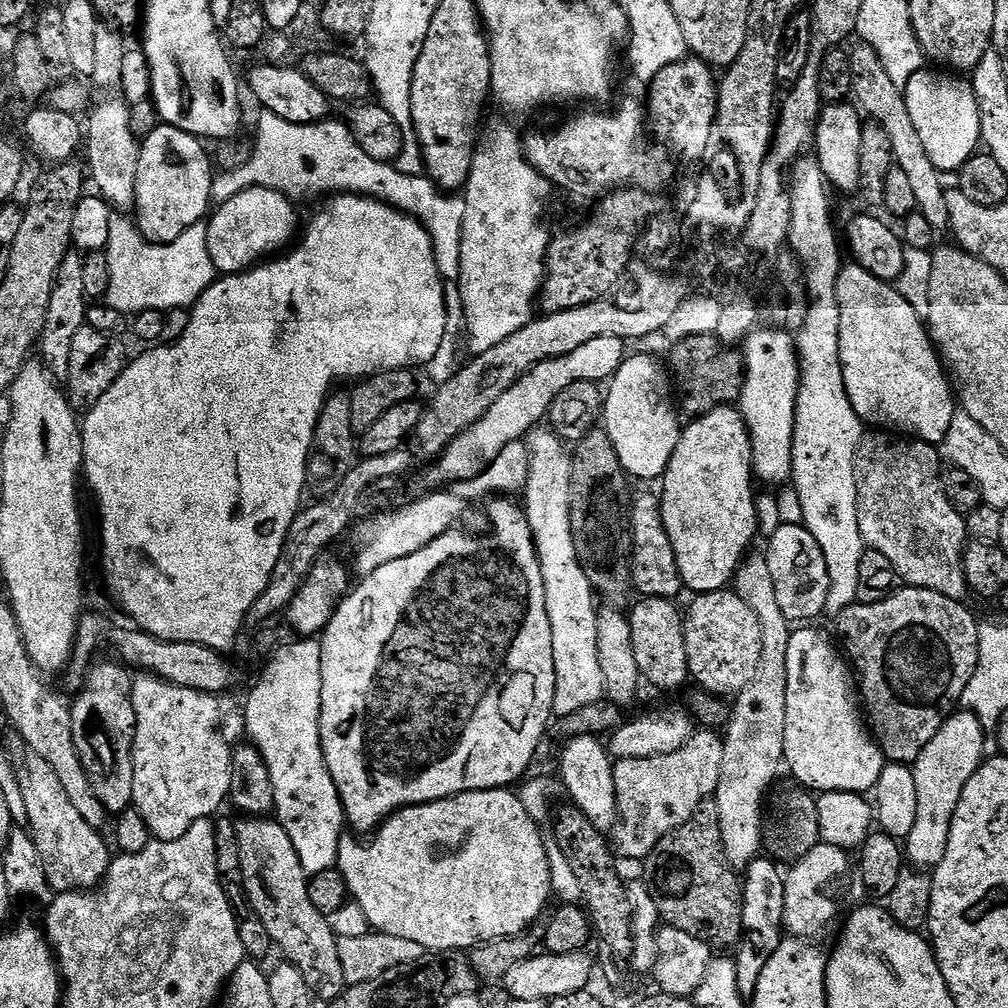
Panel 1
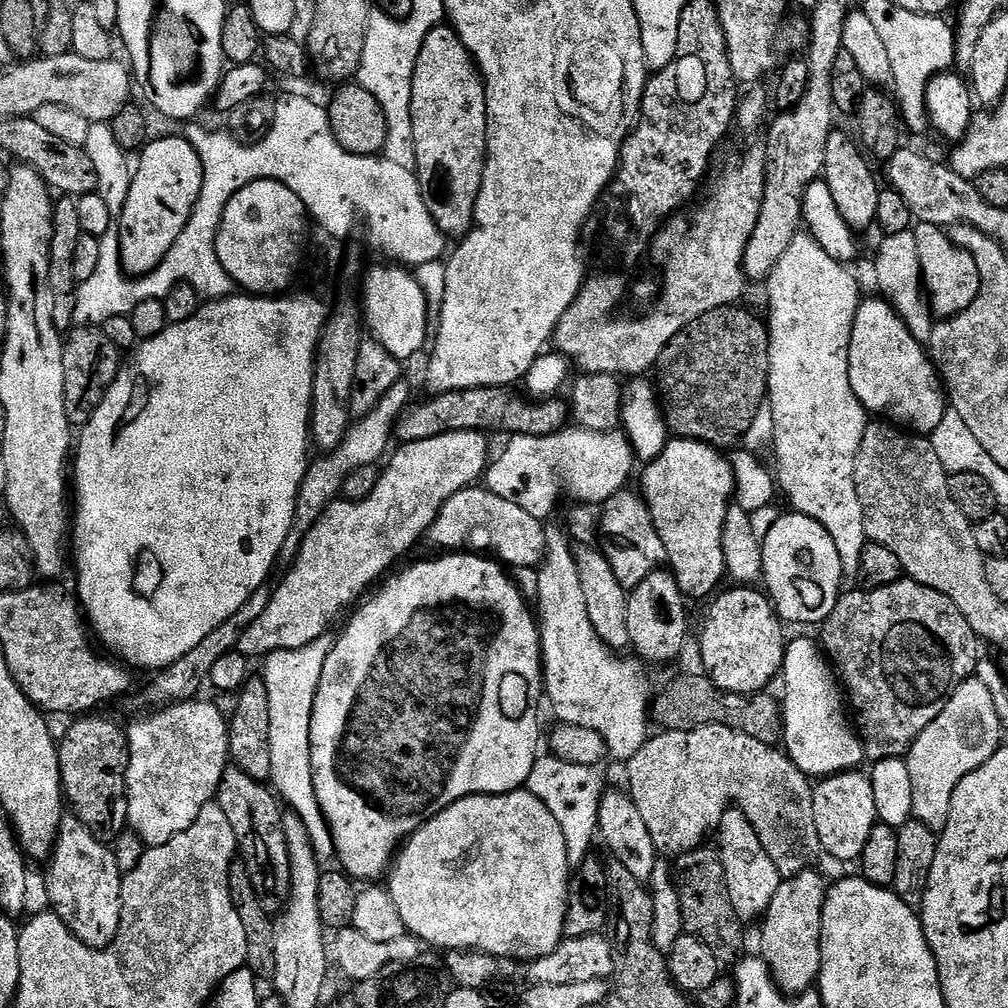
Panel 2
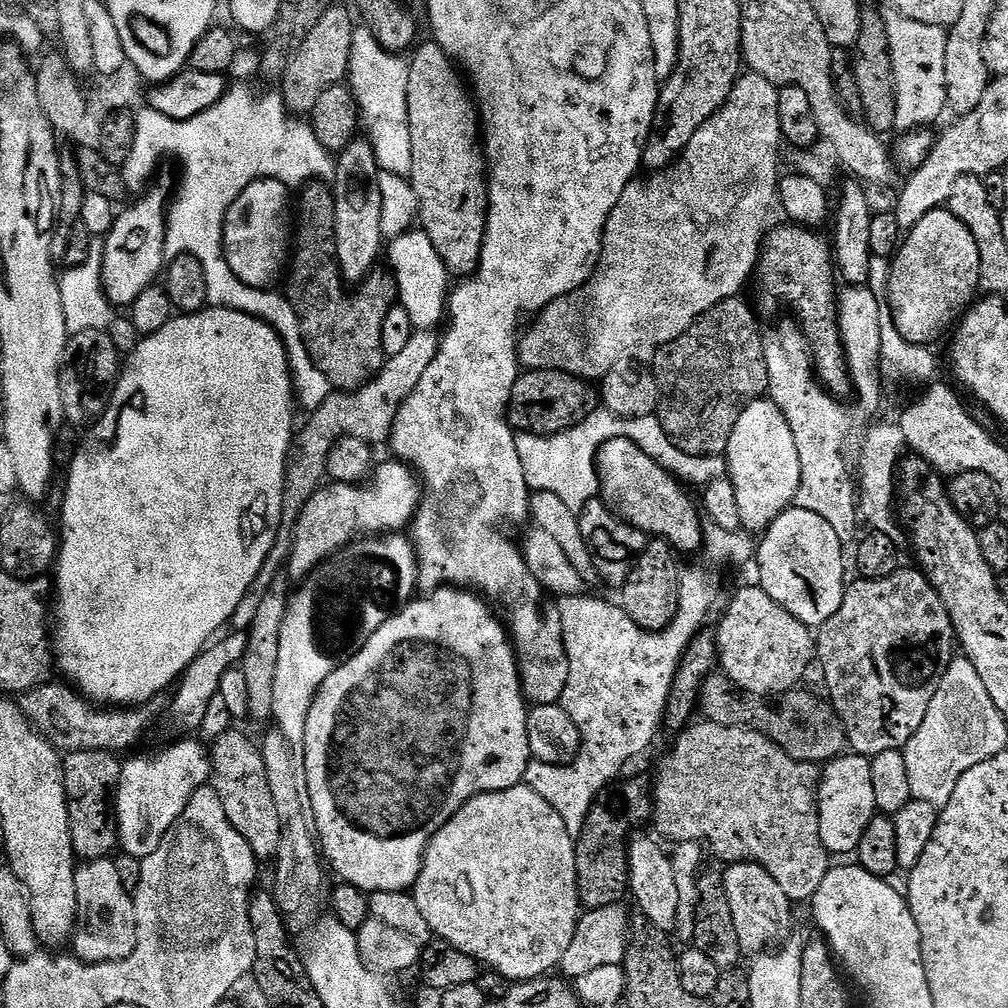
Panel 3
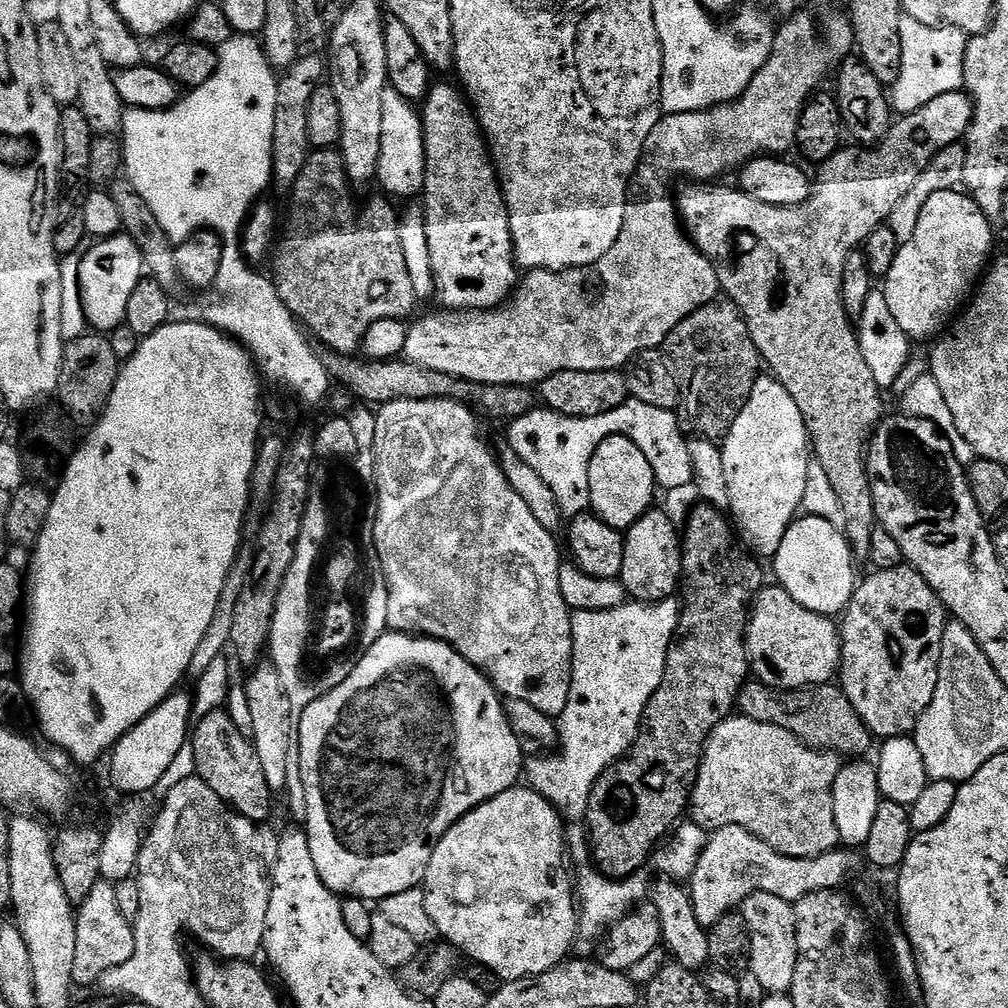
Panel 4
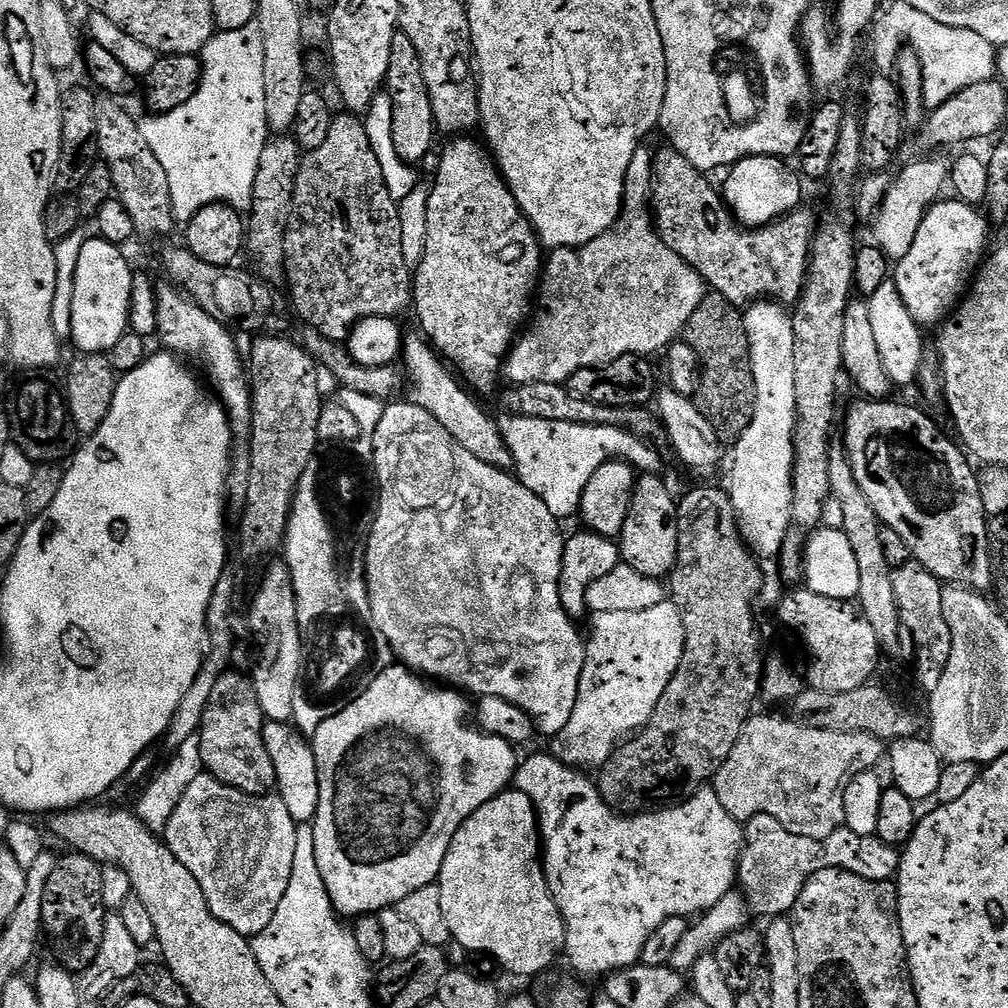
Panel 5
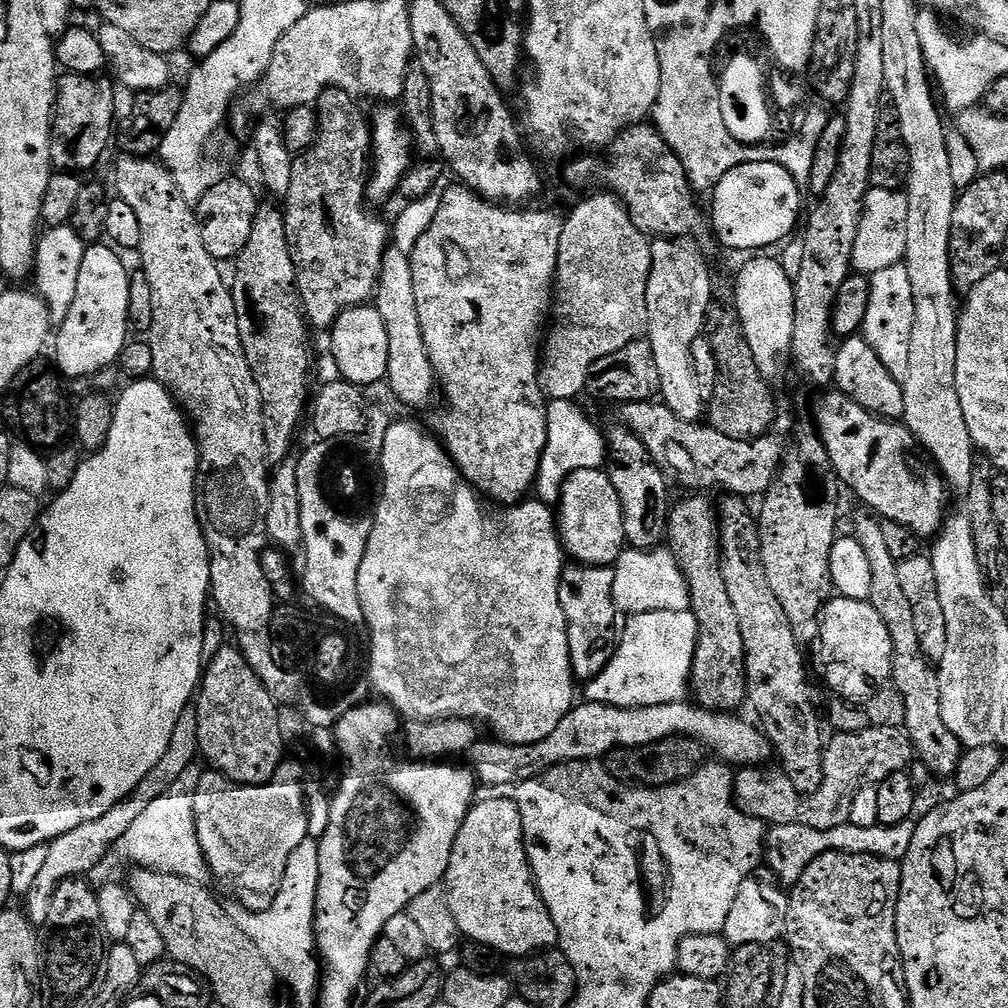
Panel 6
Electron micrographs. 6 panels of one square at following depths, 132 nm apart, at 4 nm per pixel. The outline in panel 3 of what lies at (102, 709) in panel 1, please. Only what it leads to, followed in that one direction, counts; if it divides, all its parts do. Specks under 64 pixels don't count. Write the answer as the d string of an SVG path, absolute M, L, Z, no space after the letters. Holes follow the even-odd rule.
M86 750L67 753L62 763L73 850L84 862L111 857L112 851L117 851L118 848L114 823L114 793L120 784L121 761L111 752Z

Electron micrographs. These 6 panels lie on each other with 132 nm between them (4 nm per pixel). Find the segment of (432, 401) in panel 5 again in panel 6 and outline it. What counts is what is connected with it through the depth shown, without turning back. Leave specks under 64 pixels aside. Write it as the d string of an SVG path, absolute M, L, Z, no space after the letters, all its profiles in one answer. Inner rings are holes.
M389 246L380 257L380 279L374 293L374 306L382 314L386 326L386 338L390 338L390 358L386 384L404 404L420 408L432 400L432 391L437 391L436 372L422 338L422 322L418 322L418 306L414 299L414 274L412 257Z

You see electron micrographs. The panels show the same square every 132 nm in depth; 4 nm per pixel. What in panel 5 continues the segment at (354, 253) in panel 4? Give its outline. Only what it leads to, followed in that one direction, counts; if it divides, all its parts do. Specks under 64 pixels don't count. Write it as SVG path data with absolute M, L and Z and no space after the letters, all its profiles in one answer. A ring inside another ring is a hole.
M356 114L333 115L330 134L326 137L326 142L318 146L318 150L307 153L300 161L298 178L296 179L296 189L294 190L294 202L292 203L292 217L290 226L284 235L284 275L286 285L288 284L287 295L290 297L291 307L298 315L304 319L303 323L309 328L318 330L331 340L341 342L347 341L352 327L358 322L362 322L371 316L399 317L399 312L409 311L412 299L411 283L414 279L413 273L408 268L402 256L402 225L399 222L399 203L394 198L390 198L390 193L386 188L386 181L382 176L382 168L378 164L374 150L371 149L370 138L367 137L367 130L364 128L364 120Z

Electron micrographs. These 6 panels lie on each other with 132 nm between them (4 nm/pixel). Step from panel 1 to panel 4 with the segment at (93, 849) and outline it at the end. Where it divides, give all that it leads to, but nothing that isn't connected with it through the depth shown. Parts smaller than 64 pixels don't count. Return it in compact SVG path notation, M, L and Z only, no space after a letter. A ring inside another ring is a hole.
M101 882L96 884L94 890L90 890L88 897L78 906L76 937L78 942L74 946L73 985L95 985L102 978L102 974L106 974L106 970L114 970L114 966L122 966L126 962L130 962L130 956L134 954L134 924L133 921L122 918L122 910L118 910L118 894L115 883Z

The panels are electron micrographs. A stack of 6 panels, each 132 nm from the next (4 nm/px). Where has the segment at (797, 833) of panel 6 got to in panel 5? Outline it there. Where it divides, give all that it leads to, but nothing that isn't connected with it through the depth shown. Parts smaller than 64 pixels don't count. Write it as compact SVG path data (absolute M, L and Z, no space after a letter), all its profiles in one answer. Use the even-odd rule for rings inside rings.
M752 816L745 823L743 850L737 868L737 883L756 915L780 918L791 913L805 882L820 869L842 869L871 881L892 880L899 872L901 853L883 844L875 836L854 834L848 827L839 828L822 841L790 834L776 818Z

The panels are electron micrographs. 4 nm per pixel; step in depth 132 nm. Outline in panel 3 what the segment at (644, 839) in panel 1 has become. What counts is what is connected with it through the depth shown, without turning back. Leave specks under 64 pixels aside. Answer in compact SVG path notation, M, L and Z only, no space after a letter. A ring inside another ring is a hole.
M707 722L693 723L691 726L683 729L676 740L676 745L664 756L664 761L660 764L660 769L656 772L656 789L650 792L650 816L656 819L656 828L676 844L694 842L701 845L712 847L720 856L725 856L728 862L751 862L761 864L782 886L782 890L793 902L811 901L812 895L822 886L822 878L826 878L830 867L830 853L822 842L822 834L819 833L819 805L817 796L820 790L821 769L814 764L803 764L801 760L790 758L774 742L770 742L762 734L751 732L749 728L731 728L721 724L709 724Z

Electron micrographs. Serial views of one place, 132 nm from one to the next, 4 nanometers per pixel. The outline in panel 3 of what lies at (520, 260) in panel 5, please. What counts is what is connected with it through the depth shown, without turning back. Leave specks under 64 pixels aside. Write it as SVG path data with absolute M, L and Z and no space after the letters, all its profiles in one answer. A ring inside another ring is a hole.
M435 42L427 43L424 45L421 43L411 53L412 61L409 59L406 64L408 129L413 152L410 183L419 204L419 223L424 233L429 236L430 242L434 244L434 249L441 256L449 273L468 274L480 263L480 251L484 245L484 221L488 210L486 157L482 151L482 121L469 89L465 85L465 89L460 85L462 76L457 65L445 54L442 46Z

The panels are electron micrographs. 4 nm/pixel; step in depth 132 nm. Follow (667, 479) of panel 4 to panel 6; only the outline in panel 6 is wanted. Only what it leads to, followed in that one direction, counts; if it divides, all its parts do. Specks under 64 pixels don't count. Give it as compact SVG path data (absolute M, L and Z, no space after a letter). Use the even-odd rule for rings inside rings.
M554 400L548 404L548 433L546 434L546 450L542 454L542 462L538 466L534 492L539 499L545 504L552 506L560 499L560 491L570 478L578 470L594 470L595 468L603 469L606 464L606 436L603 431L592 425L592 420L579 408L579 403L571 400Z

